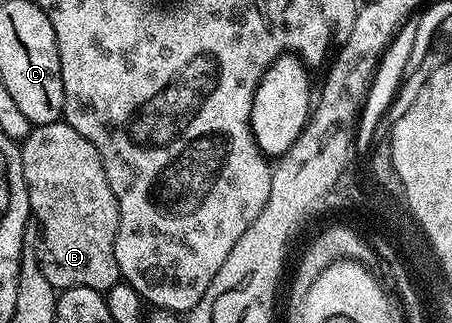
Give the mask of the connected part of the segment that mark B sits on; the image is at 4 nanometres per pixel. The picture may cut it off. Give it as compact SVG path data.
M64 120L34 126L21 143L24 180L28 188L30 213L42 229L42 255L37 265L42 274L59 291L72 288L92 288L103 292L119 285L120 275L116 264L116 232L118 231L118 201L108 184L100 152Z

